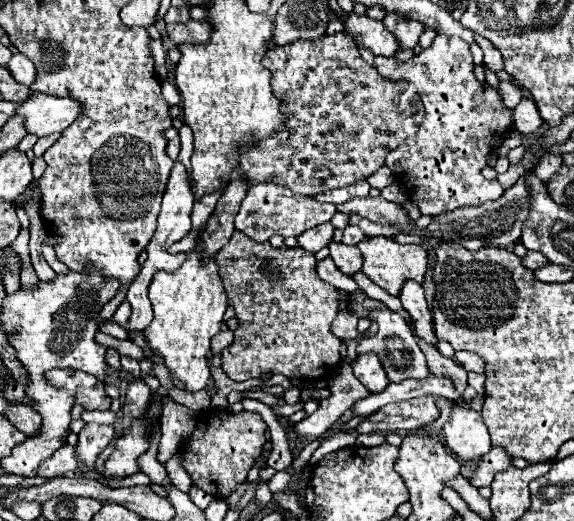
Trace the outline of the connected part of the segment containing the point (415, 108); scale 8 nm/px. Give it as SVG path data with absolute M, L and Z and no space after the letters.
M344 32L334 36L320 36L320 40L296 40L292 44L276 46L274 50L266 52L264 68L272 72L272 92L282 100L280 110L284 114L284 128L280 128L276 136L270 136L268 140L262 140L260 144L254 144L252 148L244 148L244 152L240 152L240 168L236 168L236 180L224 188L216 210L200 234L200 242L204 246L202 258L216 256L218 250L228 244L234 232L234 218L248 190L244 184L240 184L240 174L248 176L252 184L274 180L292 188L296 194L316 196L332 188L342 188L358 180L366 180L384 164L386 154L396 148L396 144L402 144L420 128L424 106L416 88L412 88L412 84L406 84L406 80L384 80L374 66L366 64L360 58L354 40L350 36L344 36Z

